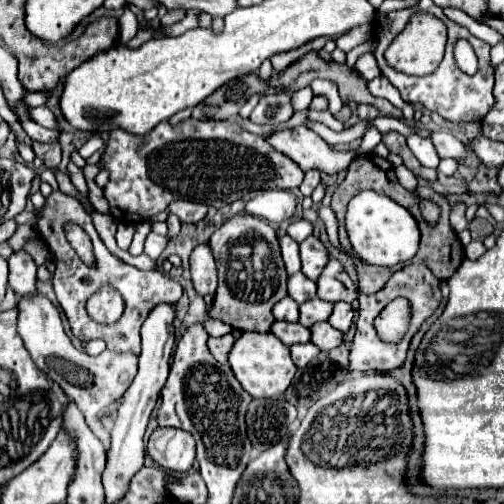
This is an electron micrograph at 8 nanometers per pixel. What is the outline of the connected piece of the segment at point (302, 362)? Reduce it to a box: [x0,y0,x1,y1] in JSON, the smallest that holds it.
[291,342,319,368]

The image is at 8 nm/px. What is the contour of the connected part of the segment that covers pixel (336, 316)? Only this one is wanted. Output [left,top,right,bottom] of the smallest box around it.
[329,302,355,332]

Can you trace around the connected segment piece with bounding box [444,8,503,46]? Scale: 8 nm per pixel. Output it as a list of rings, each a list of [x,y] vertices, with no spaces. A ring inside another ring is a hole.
[[[445,8],[444,14],[450,19],[455,20],[457,24],[461,24],[461,26],[465,26],[473,36],[477,36],[479,40],[483,40],[483,42],[489,42],[491,46],[495,46],[495,44],[499,44],[501,40],[503,40],[503,36],[495,30],[495,28],[491,28],[491,26],[487,26],[487,24],[481,24],[481,22],[477,22],[477,20],[473,20],[471,16],[467,16],[465,12],[461,12],[461,10],[457,8]]]

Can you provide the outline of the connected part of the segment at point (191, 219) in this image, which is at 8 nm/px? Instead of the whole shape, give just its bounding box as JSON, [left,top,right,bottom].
[169,200,207,224]

